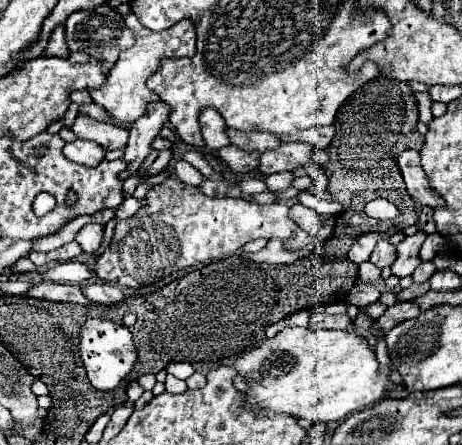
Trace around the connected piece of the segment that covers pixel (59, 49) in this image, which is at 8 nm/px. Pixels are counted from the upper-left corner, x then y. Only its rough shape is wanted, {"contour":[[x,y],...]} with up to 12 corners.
{"contour":[[64,28],[50,34],[46,56],[68,56]]}

